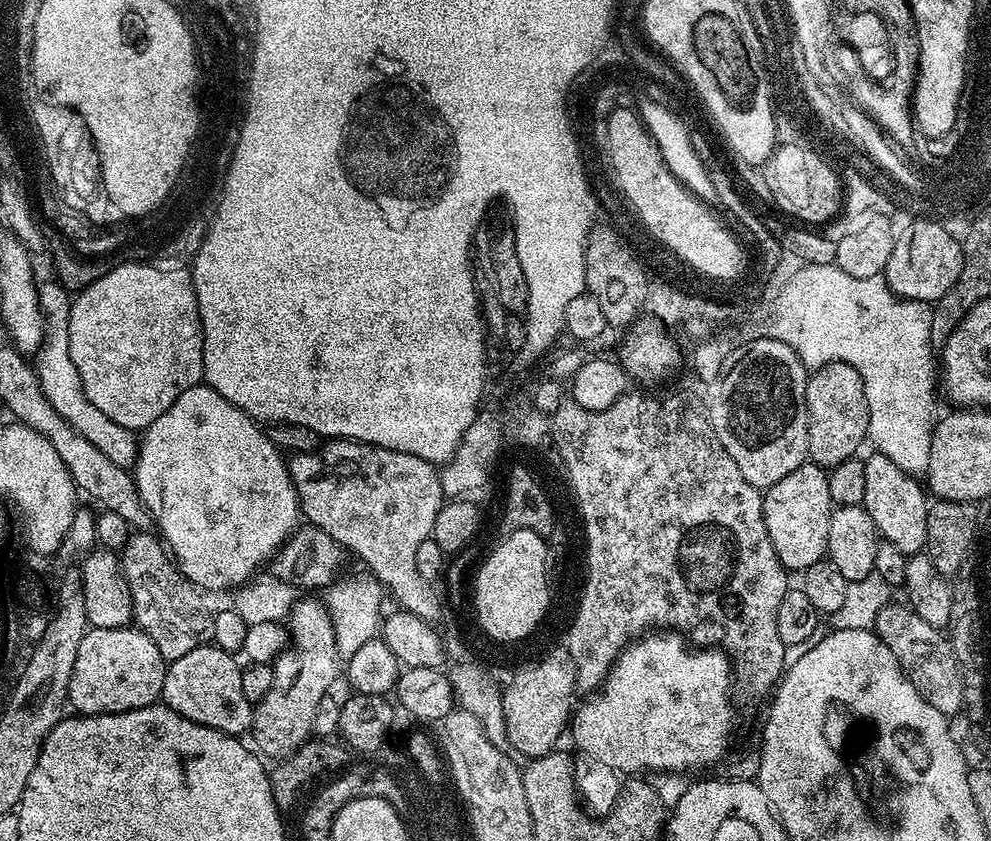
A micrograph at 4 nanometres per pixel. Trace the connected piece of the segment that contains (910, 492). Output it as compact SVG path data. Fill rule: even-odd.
M873 451L871 455L872 457L864 460L866 498L863 508L870 514L870 518L874 518L874 526L885 541L892 543L908 558L916 553L923 553L928 542L926 518L930 500L921 481L917 477L907 476L882 453Z

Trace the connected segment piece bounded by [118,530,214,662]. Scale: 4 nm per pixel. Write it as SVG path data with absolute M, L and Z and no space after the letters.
M133 531L118 555L130 586L135 627L154 638L154 644L162 650L165 661L177 660L182 654L190 654L190 650L212 643L213 609L208 609L207 602L200 597L203 596L201 589L184 577L167 547L153 531Z

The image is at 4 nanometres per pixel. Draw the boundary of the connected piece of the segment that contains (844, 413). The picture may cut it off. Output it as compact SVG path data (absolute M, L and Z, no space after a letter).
M830 362L826 366L815 369L808 377L806 386L806 414L808 415L808 460L818 467L830 470L838 466L838 462L846 462L857 455L860 443L868 440L868 407L866 406L866 390L862 386L862 378L854 366L846 366L846 362Z

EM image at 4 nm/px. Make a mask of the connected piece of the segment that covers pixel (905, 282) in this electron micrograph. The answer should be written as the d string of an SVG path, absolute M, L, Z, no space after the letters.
M930 226L928 232L924 232L920 238L930 238L930 234L936 234L936 240L914 240L902 238L900 245L896 245L890 254L890 262L886 262L883 270L883 278L890 286L890 290L895 296L906 300L922 300L925 302L935 302L954 286L958 274L962 270L963 261L960 253L954 246L946 244L948 236L940 229Z

